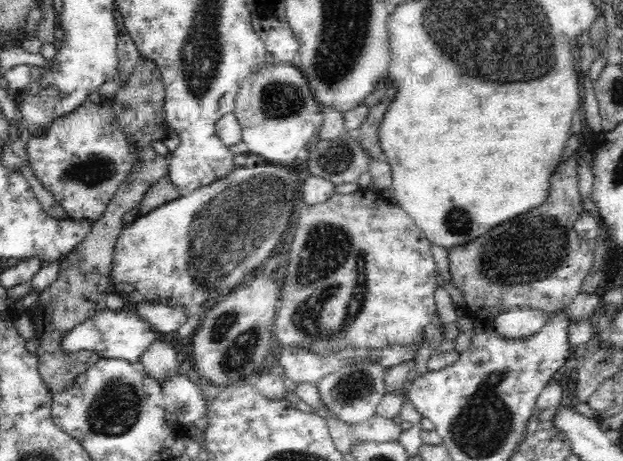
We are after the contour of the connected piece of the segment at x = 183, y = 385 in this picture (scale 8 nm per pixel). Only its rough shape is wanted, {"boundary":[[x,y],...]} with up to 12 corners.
{"boundary":[[185,375],[165,378],[164,409],[177,425],[193,427],[209,398]]}

